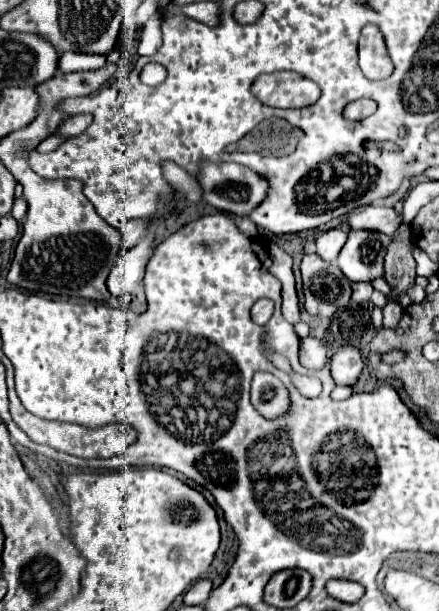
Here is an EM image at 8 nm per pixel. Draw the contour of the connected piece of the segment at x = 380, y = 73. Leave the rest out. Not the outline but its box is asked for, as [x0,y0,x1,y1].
[358,24,394,80]

